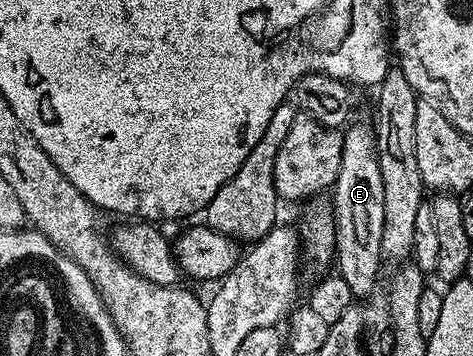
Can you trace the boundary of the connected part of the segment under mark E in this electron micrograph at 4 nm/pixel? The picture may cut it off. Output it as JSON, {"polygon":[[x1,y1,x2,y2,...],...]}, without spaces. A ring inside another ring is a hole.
{"polygon":[[356,122,345,127,340,172,332,187,334,256,336,273,348,283,348,288,352,288,355,299,365,300,375,293,374,285,384,265,384,180,380,180,380,164,378,150,374,147,373,131,367,123,365,126,362,122]]}

